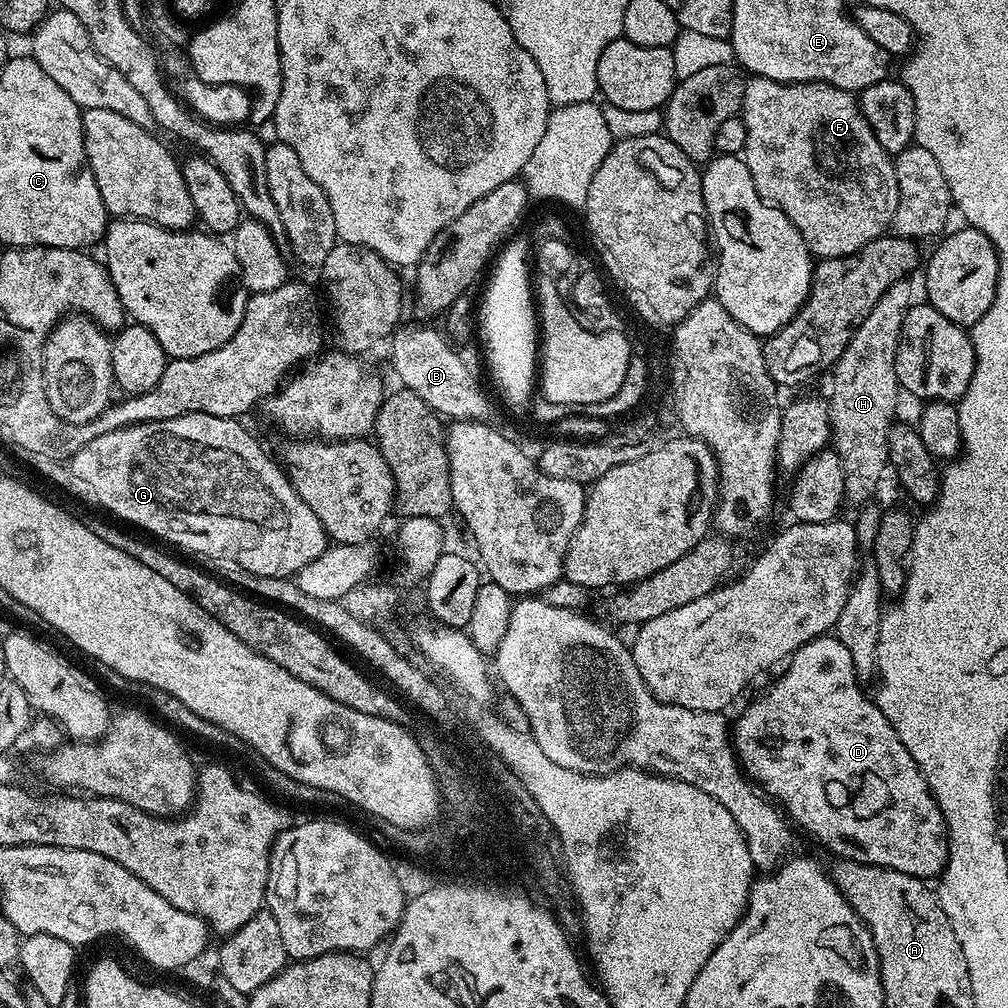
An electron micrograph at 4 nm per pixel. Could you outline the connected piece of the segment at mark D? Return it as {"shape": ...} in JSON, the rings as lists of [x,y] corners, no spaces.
{"shape":[[[835,635],[816,636],[792,653],[783,668],[784,673],[757,700],[750,701],[741,710],[740,717],[734,720],[730,728],[730,737],[736,758],[748,779],[759,785],[783,809],[787,819],[797,829],[799,829],[798,827],[809,828],[812,831],[813,838],[821,840],[830,851],[838,851],[840,840],[845,840],[846,843],[853,844],[861,852],[859,855],[865,864],[877,864],[880,868],[898,870],[902,874],[917,876],[923,881],[927,881],[928,876],[932,876],[932,878],[939,877],[940,873],[944,871],[945,864],[948,863],[948,827],[944,821],[944,815],[938,806],[938,802],[932,797],[932,791],[922,774],[922,770],[916,765],[914,758],[910,758],[910,750],[906,750],[906,746],[902,746],[902,738],[898,738],[894,726],[890,726],[886,714],[882,714],[879,703],[873,697],[871,700],[860,689],[862,680],[856,674],[854,662],[850,658],[850,651],[846,650],[846,646],[842,646],[842,642],[836,639]]]}

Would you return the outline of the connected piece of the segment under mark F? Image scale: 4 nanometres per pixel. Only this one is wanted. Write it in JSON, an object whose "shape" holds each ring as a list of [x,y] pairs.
{"shape":[[[753,75],[744,85],[742,119],[746,126],[742,158],[758,194],[794,222],[813,257],[849,256],[892,228],[900,197],[896,166],[866,122],[853,93],[818,81],[784,84]]]}

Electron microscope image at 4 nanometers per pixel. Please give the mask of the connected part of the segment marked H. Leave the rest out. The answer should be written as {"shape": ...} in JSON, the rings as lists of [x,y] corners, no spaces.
{"shape":[[[907,279],[894,282],[878,302],[874,302],[874,310],[866,314],[860,327],[855,329],[852,340],[846,346],[846,350],[831,369],[832,396],[827,397],[828,417],[832,423],[831,447],[838,454],[838,458],[844,461],[844,499],[849,505],[859,506],[867,504],[873,499],[876,487],[884,476],[884,467],[889,467],[888,459],[888,431],[893,426],[896,412],[896,399],[902,396],[902,389],[896,377],[896,355],[898,354],[898,342],[902,322],[906,318],[908,309],[914,303],[912,288]]]}

